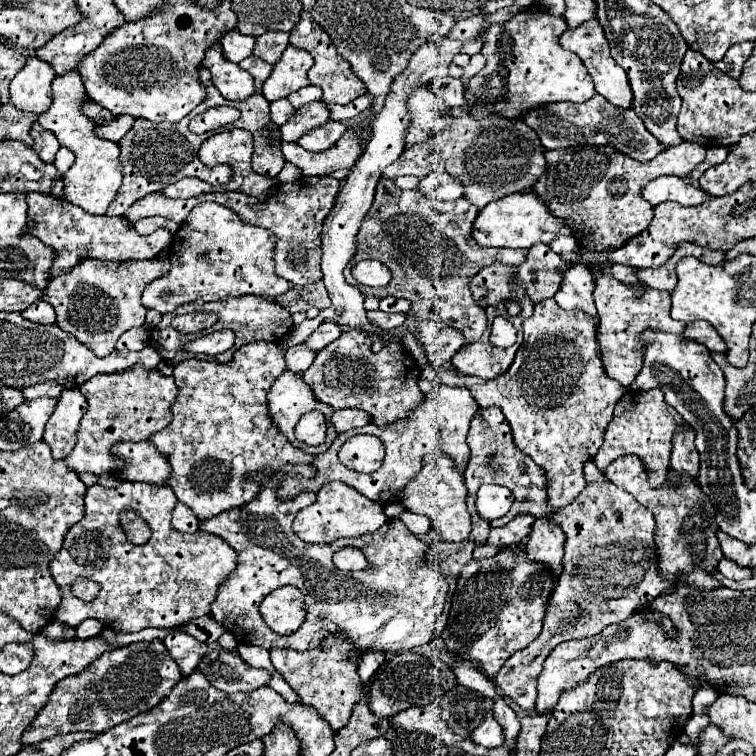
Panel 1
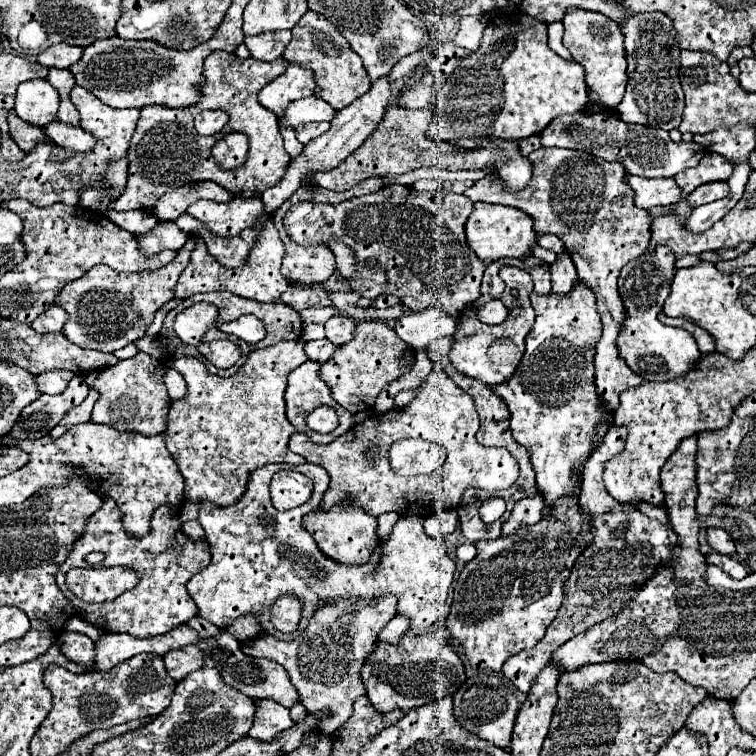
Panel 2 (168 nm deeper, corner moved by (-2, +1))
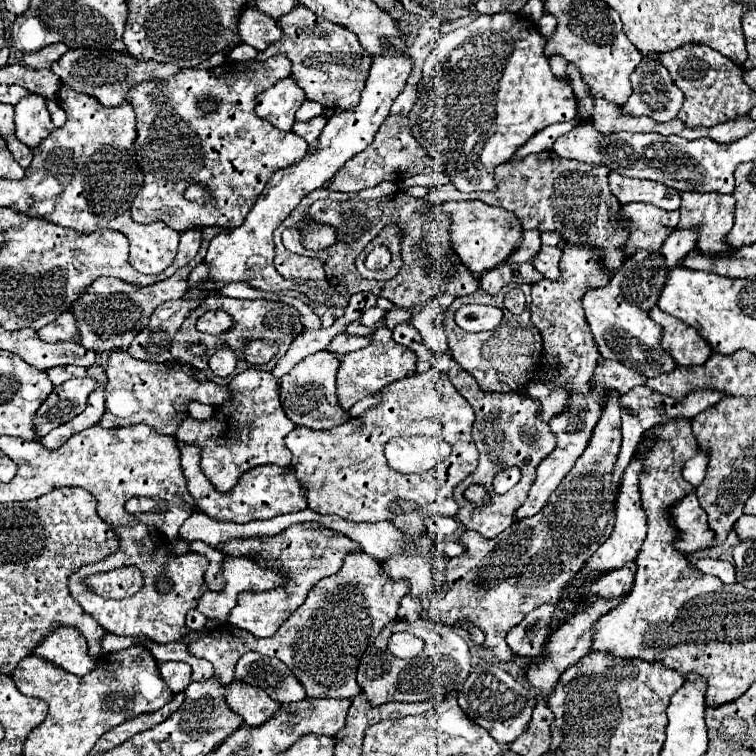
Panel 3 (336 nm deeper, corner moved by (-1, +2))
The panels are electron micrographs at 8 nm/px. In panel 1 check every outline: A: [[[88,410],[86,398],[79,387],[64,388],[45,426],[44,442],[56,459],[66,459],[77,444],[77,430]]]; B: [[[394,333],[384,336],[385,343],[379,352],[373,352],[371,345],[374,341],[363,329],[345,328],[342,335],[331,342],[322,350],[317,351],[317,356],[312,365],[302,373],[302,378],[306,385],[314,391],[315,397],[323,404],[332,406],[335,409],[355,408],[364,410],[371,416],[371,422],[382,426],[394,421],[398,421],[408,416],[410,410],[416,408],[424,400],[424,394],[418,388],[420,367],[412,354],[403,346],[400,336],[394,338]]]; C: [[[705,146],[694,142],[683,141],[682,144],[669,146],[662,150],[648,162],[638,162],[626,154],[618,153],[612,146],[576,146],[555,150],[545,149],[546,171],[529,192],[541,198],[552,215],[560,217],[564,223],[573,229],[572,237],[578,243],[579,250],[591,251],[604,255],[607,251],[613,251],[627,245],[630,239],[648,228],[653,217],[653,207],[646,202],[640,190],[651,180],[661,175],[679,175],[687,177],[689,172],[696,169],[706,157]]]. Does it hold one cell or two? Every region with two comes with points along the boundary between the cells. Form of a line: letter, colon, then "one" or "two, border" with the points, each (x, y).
A: one
B: one
C: one

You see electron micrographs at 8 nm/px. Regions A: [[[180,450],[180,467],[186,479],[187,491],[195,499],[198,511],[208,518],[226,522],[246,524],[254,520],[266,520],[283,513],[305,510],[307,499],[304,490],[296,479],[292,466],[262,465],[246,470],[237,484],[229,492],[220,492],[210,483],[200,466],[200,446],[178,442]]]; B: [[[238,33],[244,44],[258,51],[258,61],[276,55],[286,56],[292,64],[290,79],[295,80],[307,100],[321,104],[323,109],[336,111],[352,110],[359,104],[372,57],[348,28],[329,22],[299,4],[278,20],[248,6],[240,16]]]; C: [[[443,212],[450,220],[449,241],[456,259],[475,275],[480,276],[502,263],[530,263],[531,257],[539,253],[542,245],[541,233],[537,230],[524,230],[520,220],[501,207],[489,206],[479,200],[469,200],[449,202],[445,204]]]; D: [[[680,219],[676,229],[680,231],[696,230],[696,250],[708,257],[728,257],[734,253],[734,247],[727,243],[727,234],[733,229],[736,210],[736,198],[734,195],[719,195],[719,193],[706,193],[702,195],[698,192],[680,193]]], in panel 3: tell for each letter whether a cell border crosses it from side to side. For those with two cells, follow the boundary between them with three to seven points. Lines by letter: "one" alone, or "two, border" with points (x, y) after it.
A: one
B: two, border (276, 20), (281, 30), (281, 35), (258, 52)
C: two, border (523, 228), (519, 236), (519, 242), (504, 262)
D: one

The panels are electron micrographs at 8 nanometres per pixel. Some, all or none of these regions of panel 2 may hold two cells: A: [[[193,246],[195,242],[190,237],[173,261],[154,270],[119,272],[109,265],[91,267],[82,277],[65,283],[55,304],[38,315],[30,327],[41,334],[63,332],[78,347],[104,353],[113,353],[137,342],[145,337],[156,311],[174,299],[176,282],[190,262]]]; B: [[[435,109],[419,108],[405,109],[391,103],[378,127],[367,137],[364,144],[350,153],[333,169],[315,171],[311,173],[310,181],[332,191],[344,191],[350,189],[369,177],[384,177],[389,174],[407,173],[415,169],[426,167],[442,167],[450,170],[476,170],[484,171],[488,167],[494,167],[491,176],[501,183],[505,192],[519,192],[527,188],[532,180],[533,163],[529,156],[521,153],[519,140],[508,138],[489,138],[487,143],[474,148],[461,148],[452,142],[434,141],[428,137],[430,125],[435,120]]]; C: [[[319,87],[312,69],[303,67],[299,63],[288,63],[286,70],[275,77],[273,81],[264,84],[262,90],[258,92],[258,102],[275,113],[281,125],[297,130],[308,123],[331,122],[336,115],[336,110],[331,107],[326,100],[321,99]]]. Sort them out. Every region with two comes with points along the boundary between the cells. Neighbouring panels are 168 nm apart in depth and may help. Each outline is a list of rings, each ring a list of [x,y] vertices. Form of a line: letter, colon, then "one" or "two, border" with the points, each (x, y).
A: two, border (54, 304), (57, 304), (67, 315), (63, 324), (63, 331)
B: one
C: two, border (317, 95), (292, 100), (283, 109), (279, 118)

